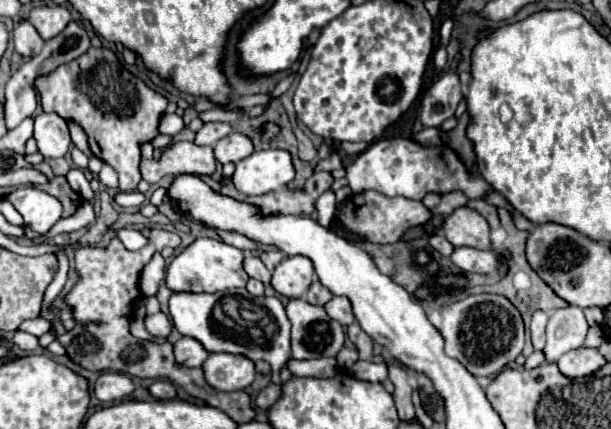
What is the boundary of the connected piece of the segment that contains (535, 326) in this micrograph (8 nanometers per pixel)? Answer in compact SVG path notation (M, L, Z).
M535 311L533 313L533 321L531 321L531 339L533 339L533 347L537 351L541 351L545 347L545 325L547 325L547 313L545 311Z

